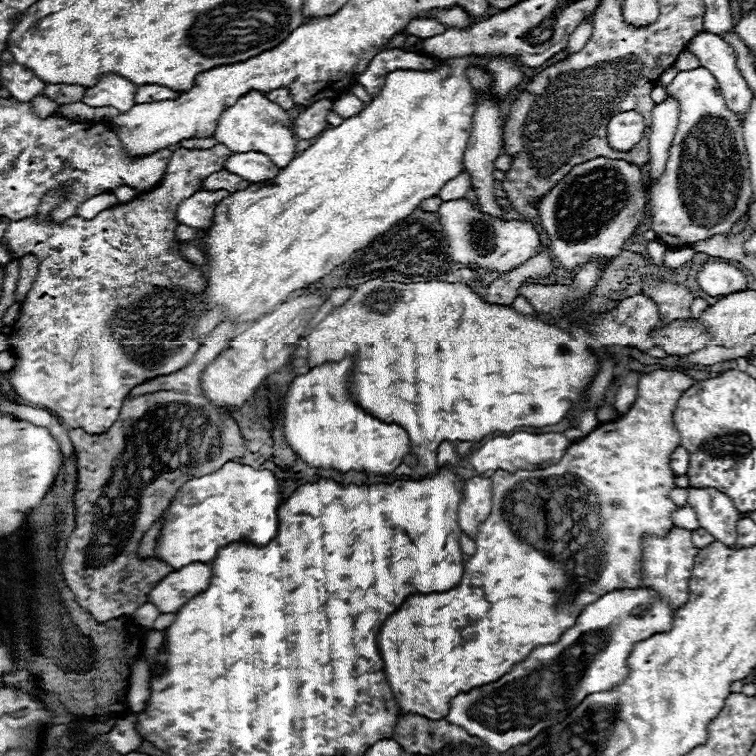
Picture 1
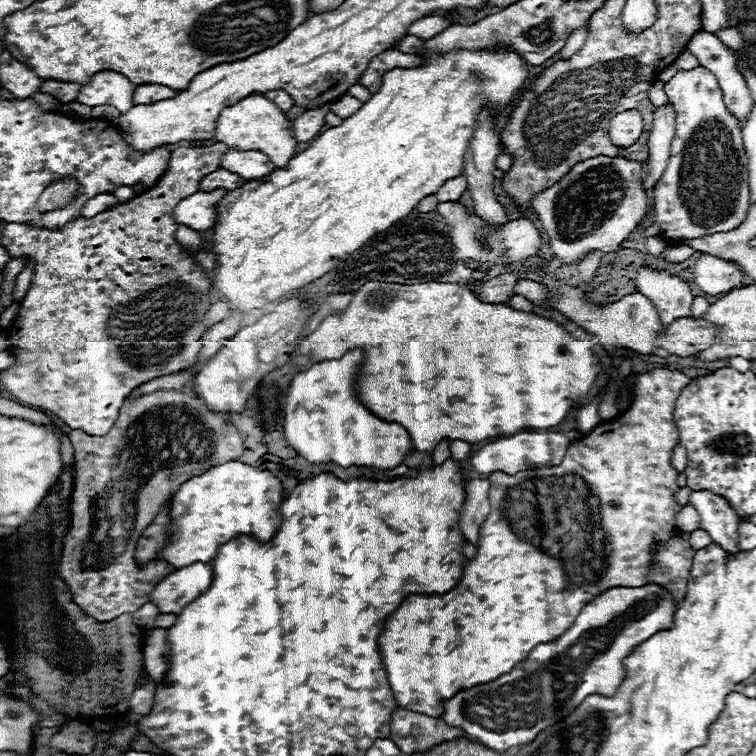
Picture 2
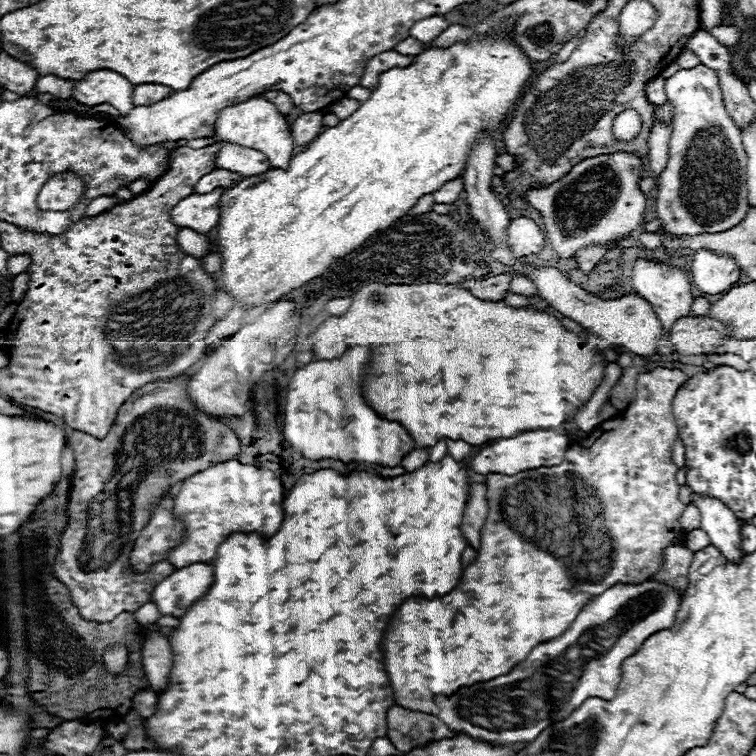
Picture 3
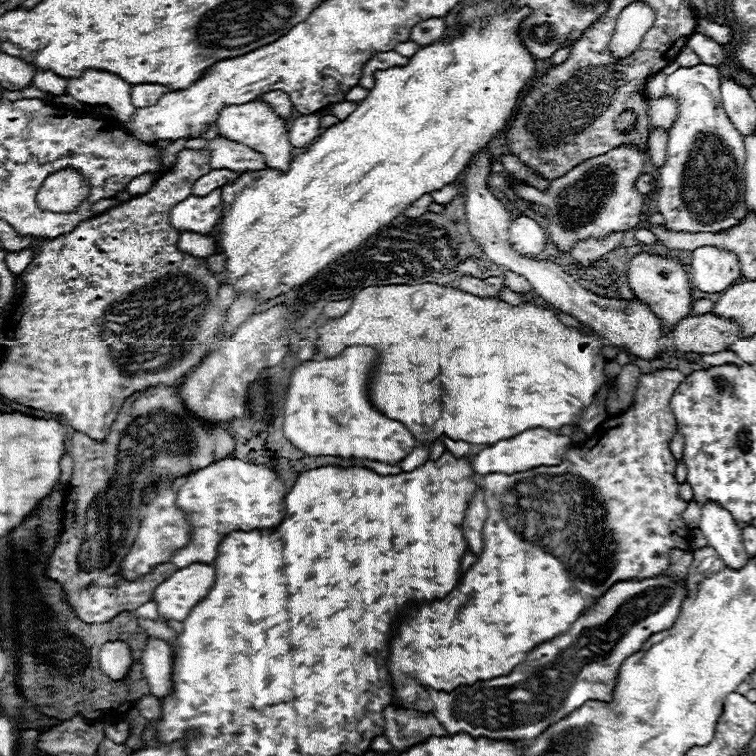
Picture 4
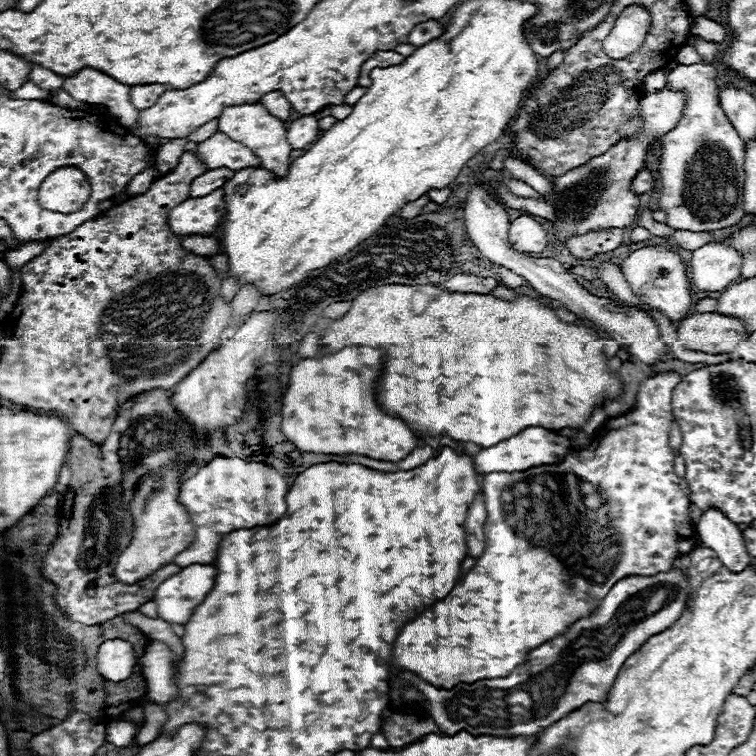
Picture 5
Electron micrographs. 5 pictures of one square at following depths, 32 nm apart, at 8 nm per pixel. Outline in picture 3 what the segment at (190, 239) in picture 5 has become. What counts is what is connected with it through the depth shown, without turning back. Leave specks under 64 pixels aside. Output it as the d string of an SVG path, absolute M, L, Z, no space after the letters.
M180 228L176 240L178 240L178 246L180 246L186 254L196 256L196 258L200 258L200 256L204 256L206 252L212 250L210 240L208 240L206 236L202 236L202 234L190 230L190 228Z

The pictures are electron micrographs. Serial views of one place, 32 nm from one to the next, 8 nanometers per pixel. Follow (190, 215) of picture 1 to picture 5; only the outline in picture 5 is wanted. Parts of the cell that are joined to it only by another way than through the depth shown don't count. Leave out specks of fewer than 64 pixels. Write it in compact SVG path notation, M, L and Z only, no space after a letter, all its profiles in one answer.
M218 188L202 198L186 198L170 210L168 222L178 236L216 232L224 216L224 190Z

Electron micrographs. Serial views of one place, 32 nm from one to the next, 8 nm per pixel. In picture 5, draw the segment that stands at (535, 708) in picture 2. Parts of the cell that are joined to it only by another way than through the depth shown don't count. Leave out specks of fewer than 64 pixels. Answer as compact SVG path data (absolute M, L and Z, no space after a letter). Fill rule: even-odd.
M678 570L660 572L646 578L624 578L610 588L590 616L576 620L566 634L534 648L526 656L524 664L520 664L506 678L458 684L454 690L438 690L412 674L404 674L402 680L412 680L416 688L426 694L430 708L424 714L430 714L446 734L466 730L474 736L486 734L534 738L550 724L580 708L584 702L604 702L624 660L650 636L668 630L680 618L688 596L688 578ZM518 692L524 696L514 698L522 700L510 702L510 696Z

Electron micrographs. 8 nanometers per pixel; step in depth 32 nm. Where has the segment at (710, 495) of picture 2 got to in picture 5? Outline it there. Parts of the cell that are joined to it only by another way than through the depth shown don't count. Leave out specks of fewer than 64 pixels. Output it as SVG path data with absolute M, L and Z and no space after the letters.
M710 508L702 512L696 530L704 546L712 548L728 570L738 572L754 562L754 558L746 552L742 530L722 510Z

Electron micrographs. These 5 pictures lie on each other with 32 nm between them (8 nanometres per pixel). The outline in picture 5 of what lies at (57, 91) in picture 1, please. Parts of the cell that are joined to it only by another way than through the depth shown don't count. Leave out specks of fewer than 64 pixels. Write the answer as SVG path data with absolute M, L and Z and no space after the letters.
M32 64L30 80L32 80L36 86L40 86L40 88L44 88L44 90L48 90L48 92L50 92L50 90L60 90L60 88L62 88L62 82L64 82L62 76L54 74L54 72L50 72L50 70L42 70L40 66L34 66L34 64Z

